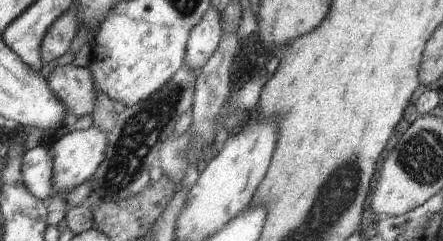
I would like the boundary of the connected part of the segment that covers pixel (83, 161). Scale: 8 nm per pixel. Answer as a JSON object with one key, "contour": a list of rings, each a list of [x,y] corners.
{"contour":[[[94,126],[87,130],[74,130],[60,137],[52,148],[52,187],[54,194],[69,193],[84,181],[92,180],[99,163],[102,163],[105,158],[106,148],[107,135]]]}

